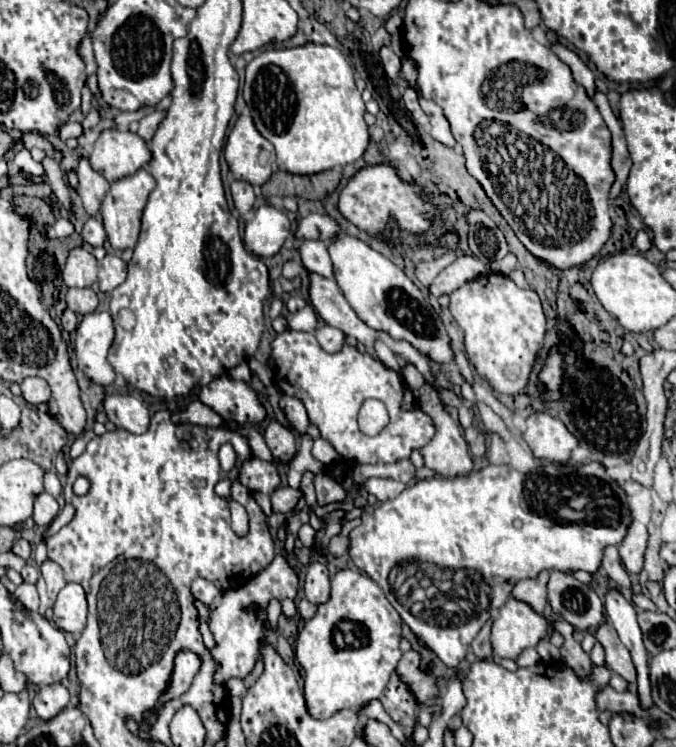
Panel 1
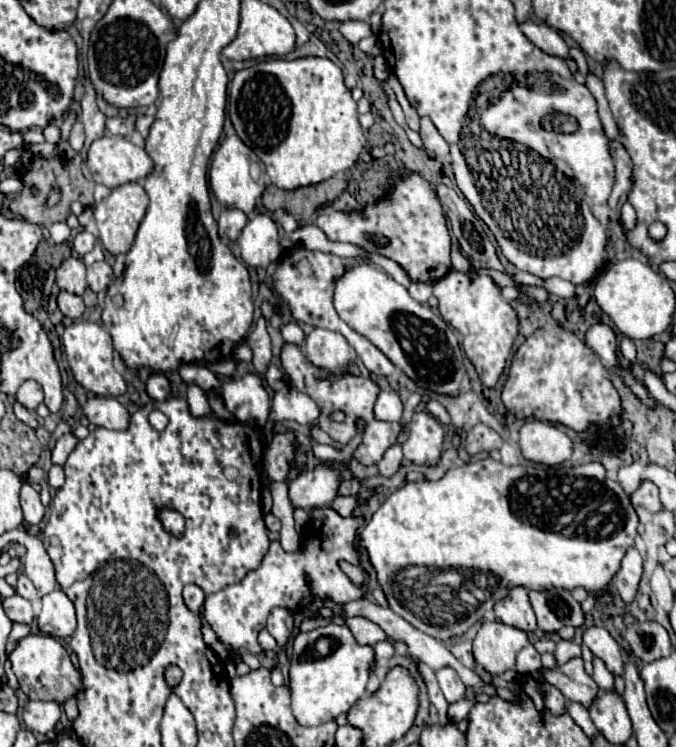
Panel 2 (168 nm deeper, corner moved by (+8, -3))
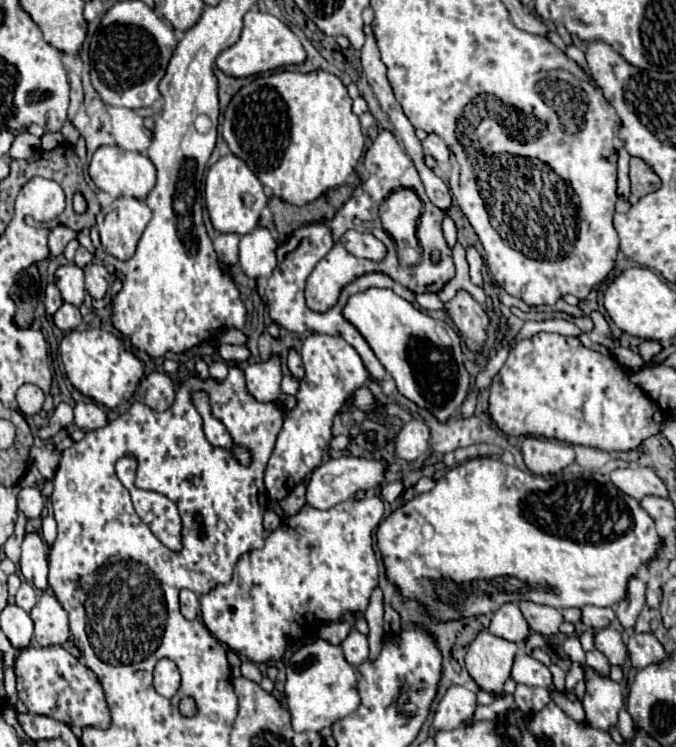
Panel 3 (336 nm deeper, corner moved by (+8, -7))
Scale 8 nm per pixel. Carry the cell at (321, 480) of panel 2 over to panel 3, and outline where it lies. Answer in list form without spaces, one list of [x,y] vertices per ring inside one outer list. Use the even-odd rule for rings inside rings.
[[[364,457],[328,459],[320,467],[316,467],[312,475],[306,479],[306,503],[322,511],[330,509],[342,501],[352,499],[358,489],[374,489],[376,485],[380,485],[384,471],[386,471],[386,463],[376,459],[364,459]]]

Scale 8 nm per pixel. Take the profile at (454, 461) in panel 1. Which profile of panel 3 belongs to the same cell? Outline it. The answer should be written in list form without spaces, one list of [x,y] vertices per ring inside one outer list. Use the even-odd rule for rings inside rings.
[[[422,419],[406,423],[396,437],[396,455],[404,461],[416,461],[428,453],[430,429]]]

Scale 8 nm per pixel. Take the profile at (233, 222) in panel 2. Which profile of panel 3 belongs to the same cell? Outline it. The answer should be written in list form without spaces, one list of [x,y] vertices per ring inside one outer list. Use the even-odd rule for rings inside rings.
[[[220,233],[214,239],[214,249],[226,265],[238,263],[238,243],[240,243],[240,235],[236,233]]]

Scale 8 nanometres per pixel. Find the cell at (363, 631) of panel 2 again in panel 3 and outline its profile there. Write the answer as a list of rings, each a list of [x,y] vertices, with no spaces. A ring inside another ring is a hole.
[[[352,627],[350,635],[344,639],[342,647],[344,647],[346,659],[348,659],[352,665],[360,665],[362,661],[365,661],[368,658],[368,637],[362,635],[356,627]]]

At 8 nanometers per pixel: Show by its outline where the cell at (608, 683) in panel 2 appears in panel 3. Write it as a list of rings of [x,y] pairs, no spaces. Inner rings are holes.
[[[592,649],[592,651],[586,653],[586,665],[590,669],[594,669],[596,673],[604,675],[604,677],[610,675],[610,663],[608,663],[608,659],[600,651],[596,651],[596,649]]]

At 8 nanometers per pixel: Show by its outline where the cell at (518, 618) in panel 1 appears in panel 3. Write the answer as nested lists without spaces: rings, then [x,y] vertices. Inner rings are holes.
[[[480,631],[470,643],[466,655],[466,669],[482,691],[500,693],[504,681],[510,677],[516,651],[516,643],[496,637],[490,631]]]

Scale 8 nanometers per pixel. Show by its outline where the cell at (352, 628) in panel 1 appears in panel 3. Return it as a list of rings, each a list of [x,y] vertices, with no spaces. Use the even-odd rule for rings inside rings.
[[[314,639],[312,643],[302,645],[288,661],[286,665],[286,707],[292,715],[292,727],[296,731],[322,731],[324,727],[330,727],[332,723],[340,721],[342,717],[354,713],[354,709],[360,705],[358,695],[358,669],[346,661],[344,651],[340,645],[332,645],[326,639]]]

